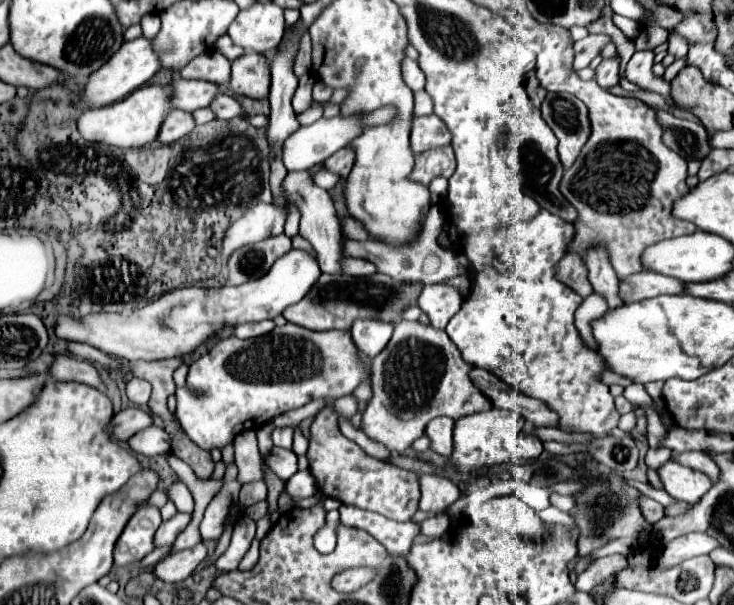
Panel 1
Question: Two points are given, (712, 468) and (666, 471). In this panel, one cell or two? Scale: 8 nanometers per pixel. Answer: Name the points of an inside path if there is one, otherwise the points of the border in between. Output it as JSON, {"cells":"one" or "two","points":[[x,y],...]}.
{"cells":"two","points":[[673,459],[684,467],[705,473],[708,475],[709,480],[712,480],[713,484]]}

